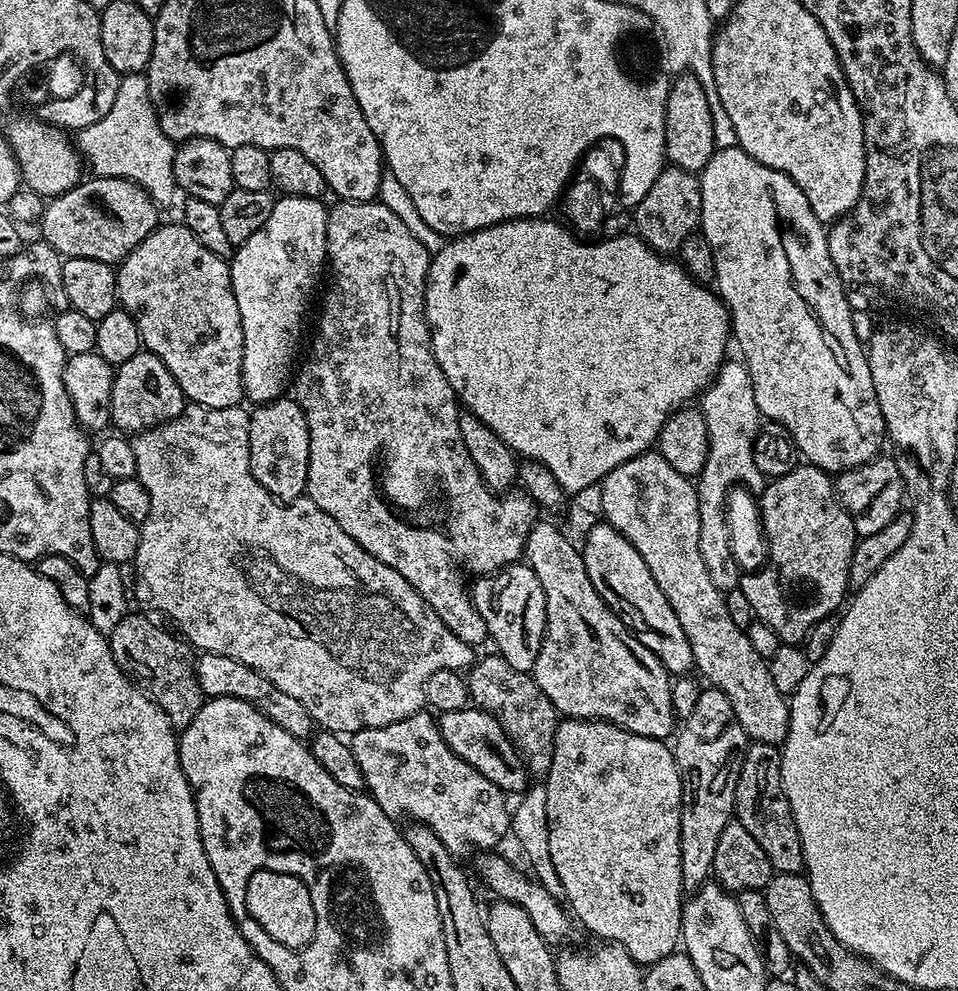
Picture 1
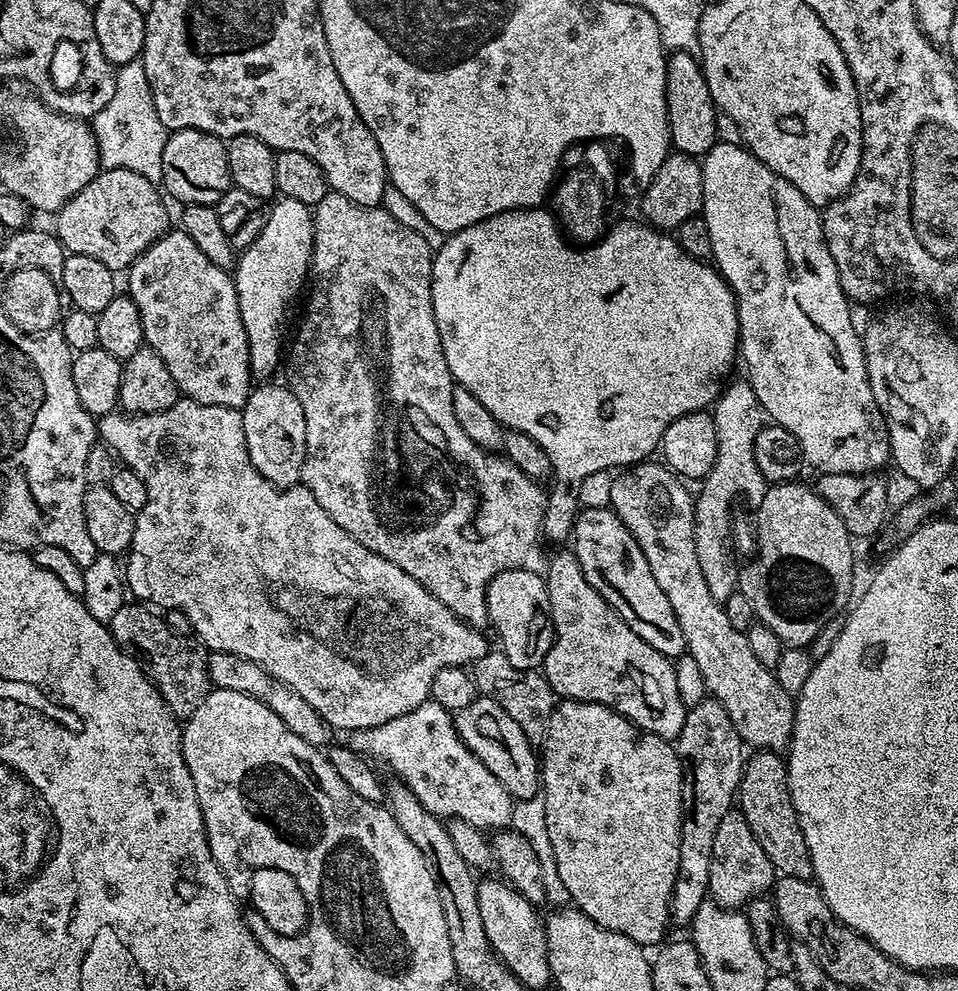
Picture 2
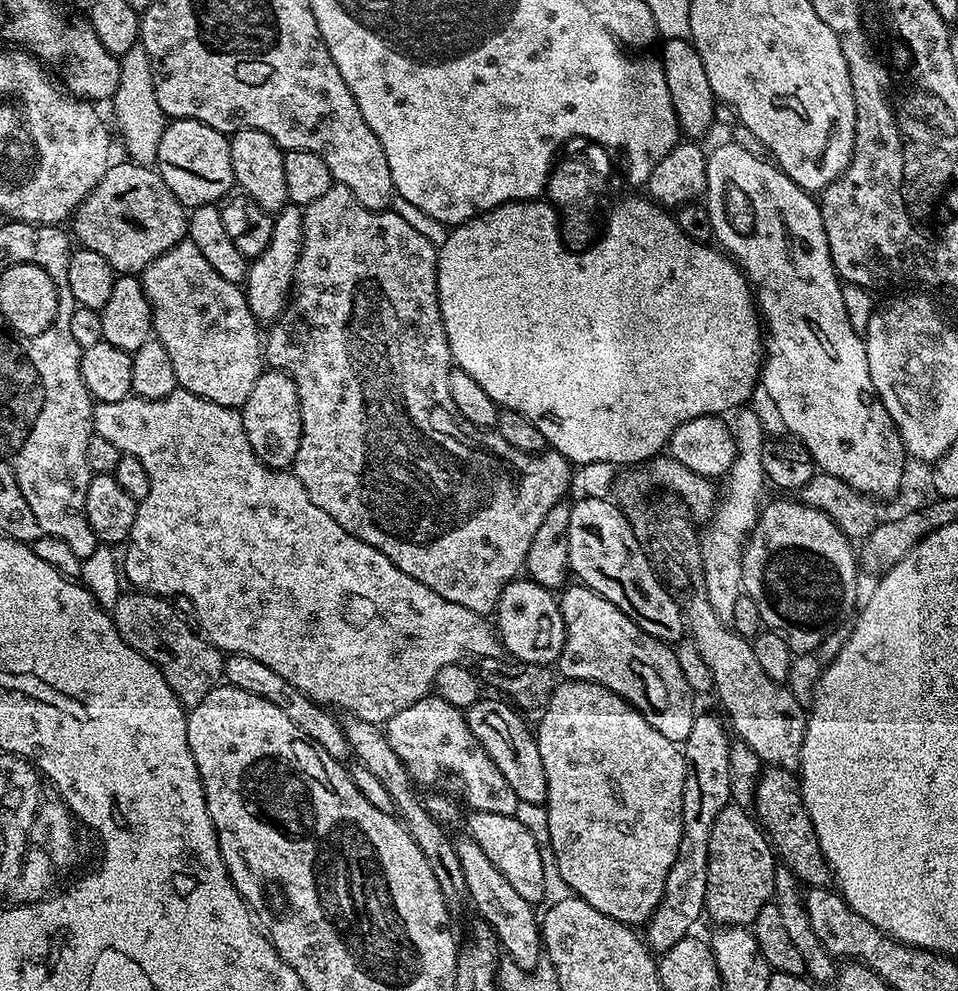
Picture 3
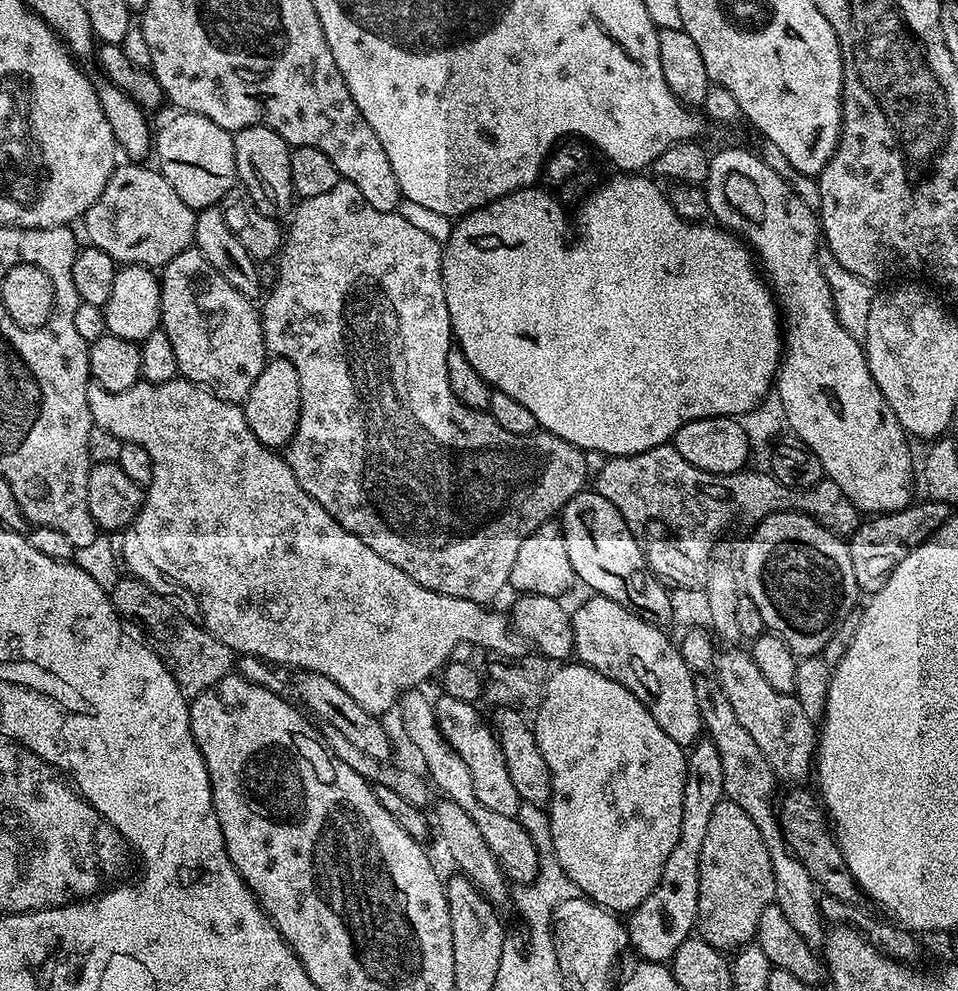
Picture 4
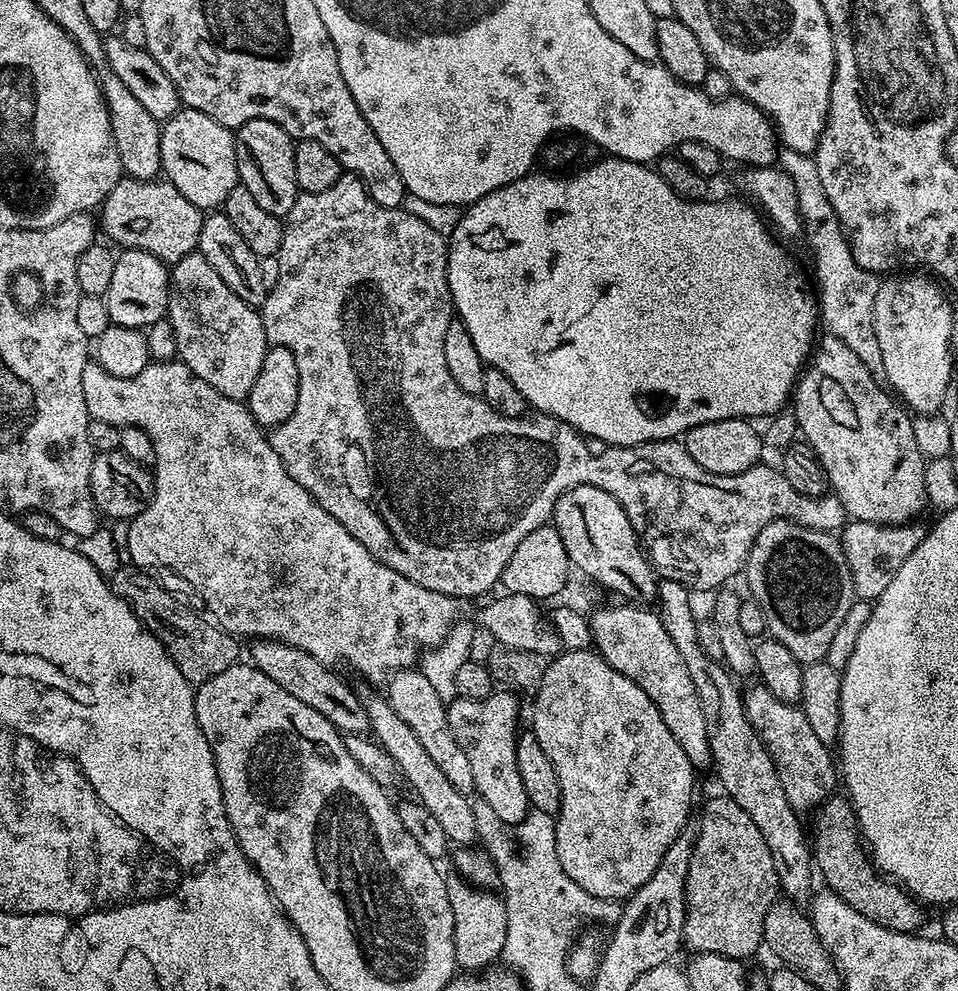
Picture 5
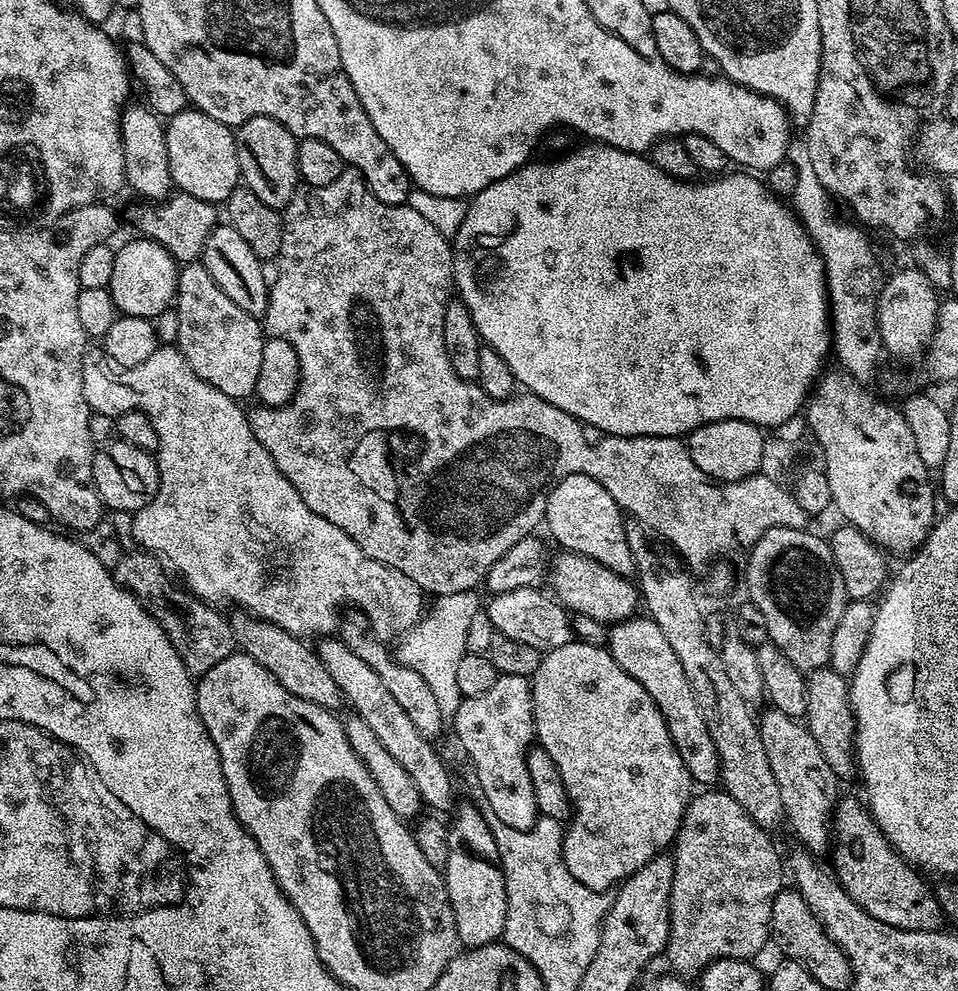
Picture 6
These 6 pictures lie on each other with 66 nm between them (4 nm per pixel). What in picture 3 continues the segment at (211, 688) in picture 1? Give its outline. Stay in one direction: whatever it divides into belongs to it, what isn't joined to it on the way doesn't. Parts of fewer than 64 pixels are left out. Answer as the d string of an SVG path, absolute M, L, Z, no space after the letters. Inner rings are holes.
M237 652L225 655L223 679L229 684L233 684L238 690L250 690L250 694L258 694L258 698L266 698L266 702L274 702L278 710L283 710L298 726L298 730L307 738L311 744L315 744L321 753L341 762L348 762L353 759L352 747L342 730L339 719L327 707L319 704L316 700L311 700L302 690L295 688L282 674L277 674L275 670L270 670L263 662L258 662L258 658L250 658L250 654L238 654Z

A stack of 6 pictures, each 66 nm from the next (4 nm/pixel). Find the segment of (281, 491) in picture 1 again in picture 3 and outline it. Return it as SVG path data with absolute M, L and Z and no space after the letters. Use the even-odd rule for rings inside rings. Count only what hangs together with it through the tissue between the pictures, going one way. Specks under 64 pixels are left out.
M265 370L260 373L250 398L246 398L244 407L239 409L246 438L254 454L267 468L288 470L292 459L298 454L298 442L302 434L302 410L298 398L298 386L287 372Z

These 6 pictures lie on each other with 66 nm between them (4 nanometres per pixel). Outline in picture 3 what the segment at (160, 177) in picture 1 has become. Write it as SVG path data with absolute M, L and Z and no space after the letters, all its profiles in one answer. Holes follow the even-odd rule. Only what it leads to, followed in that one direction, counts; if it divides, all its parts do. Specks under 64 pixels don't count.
M137 46L126 50L124 56L119 57L121 76L118 78L116 93L110 99L112 112L116 115L116 128L120 131L120 140L128 151L127 159L137 164L151 165L158 154L158 142L164 133L166 117L162 106L158 106L158 98L154 90L154 78L152 77L152 63L143 46Z

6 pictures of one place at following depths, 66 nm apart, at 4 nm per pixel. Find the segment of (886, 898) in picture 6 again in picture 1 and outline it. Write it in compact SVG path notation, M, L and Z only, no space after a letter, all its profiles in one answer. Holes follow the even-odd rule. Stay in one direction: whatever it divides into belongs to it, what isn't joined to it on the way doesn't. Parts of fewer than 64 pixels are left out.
M749 743L738 774L734 820L735 823L746 826L746 830L750 830L754 842L762 846L766 858L770 858L777 873L800 874L804 872L802 842L792 817L792 807L782 790L780 753L781 749L774 744Z

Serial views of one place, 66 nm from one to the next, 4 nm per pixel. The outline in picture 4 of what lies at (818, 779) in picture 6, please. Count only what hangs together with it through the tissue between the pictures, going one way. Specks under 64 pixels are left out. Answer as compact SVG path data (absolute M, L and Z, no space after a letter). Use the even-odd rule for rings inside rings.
M732 646L721 651L716 657L715 679L721 690L726 694L726 700L734 709L738 722L742 722L750 738L762 754L766 754L766 762L770 762L772 771L781 781L789 780L792 786L800 786L804 779L814 772L814 761L818 747L818 728L813 720L806 718L802 706L798 706L795 695L782 694L768 685L766 678L754 666L754 658L743 647Z

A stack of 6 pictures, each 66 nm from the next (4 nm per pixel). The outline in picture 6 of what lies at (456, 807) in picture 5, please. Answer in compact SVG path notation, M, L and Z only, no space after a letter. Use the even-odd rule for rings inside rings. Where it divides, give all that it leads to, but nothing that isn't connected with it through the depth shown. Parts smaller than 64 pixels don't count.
M324 638L319 641L315 645L316 653L318 654L318 658L322 658L322 666L326 666L327 672L330 674L330 678L334 678L334 683L338 686L338 690L342 695L344 695L344 699L346 701L347 707L351 709L355 715L359 716L360 720L362 722L366 722L366 726L370 726L370 730L374 730L375 736L378 738L378 742L382 742L382 746L386 746L386 750L393 755L394 760L398 762L400 766L404 770L406 770L407 774L410 776L410 778L413 779L414 784L418 787L419 796L421 798L421 801L428 807L428 805L436 810L436 812L442 812L438 810L448 810L451 811L453 809L453 806L455 805L456 798L454 798L454 788L452 786L452 780L450 778L450 774L441 758L441 756L436 752L435 748L431 745L433 744L427 737L422 735L422 733L419 732L418 728L416 728L416 725L413 724L412 719L408 717L405 710L402 709L401 705L399 705L398 701L396 701L395 697L393 697L392 694L390 694L389 688L385 687L384 683L381 681L380 678L378 678L378 673L373 669L373 667L366 665L366 663L362 662L360 657L357 656L357 654L354 654L353 651L350 650L349 646L346 646L343 644L343 642L339 638Z

